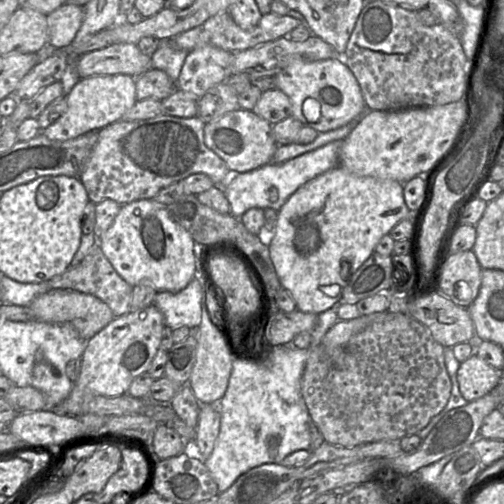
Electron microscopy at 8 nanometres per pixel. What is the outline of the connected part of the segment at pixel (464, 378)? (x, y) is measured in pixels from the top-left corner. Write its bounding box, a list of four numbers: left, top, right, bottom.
[457,353,501,402]

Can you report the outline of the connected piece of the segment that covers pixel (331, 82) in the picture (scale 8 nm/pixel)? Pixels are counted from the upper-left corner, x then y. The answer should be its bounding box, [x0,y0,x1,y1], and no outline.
[274,55,367,133]

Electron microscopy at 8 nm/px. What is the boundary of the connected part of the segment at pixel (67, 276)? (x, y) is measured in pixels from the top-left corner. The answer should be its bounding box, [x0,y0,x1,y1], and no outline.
[48,245,133,317]

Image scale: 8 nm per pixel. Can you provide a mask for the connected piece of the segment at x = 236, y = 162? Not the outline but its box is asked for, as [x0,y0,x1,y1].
[205,109,278,173]

